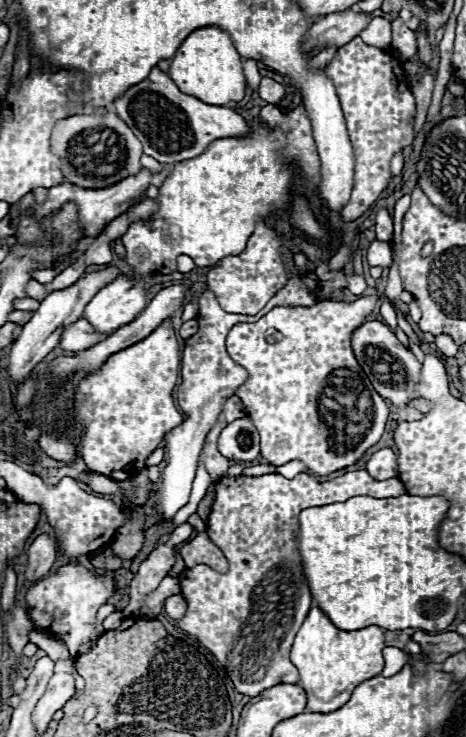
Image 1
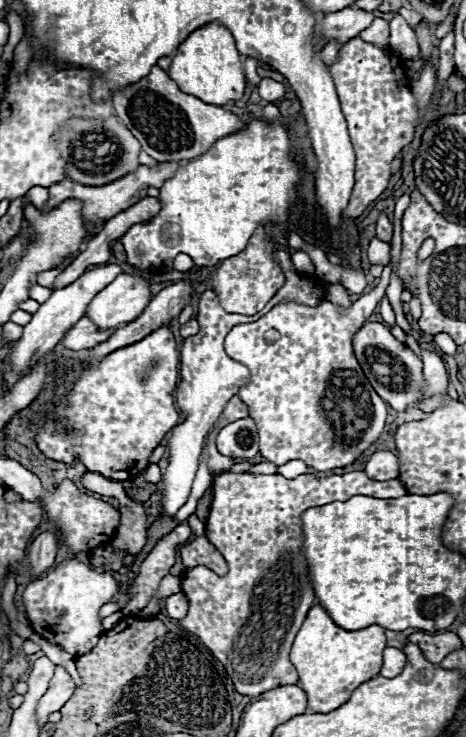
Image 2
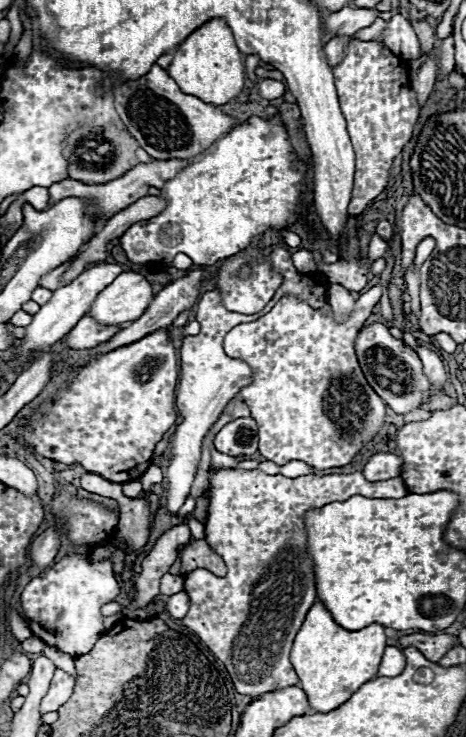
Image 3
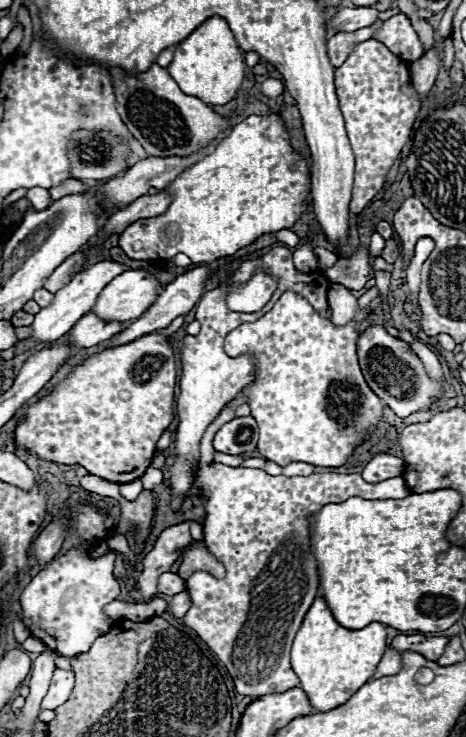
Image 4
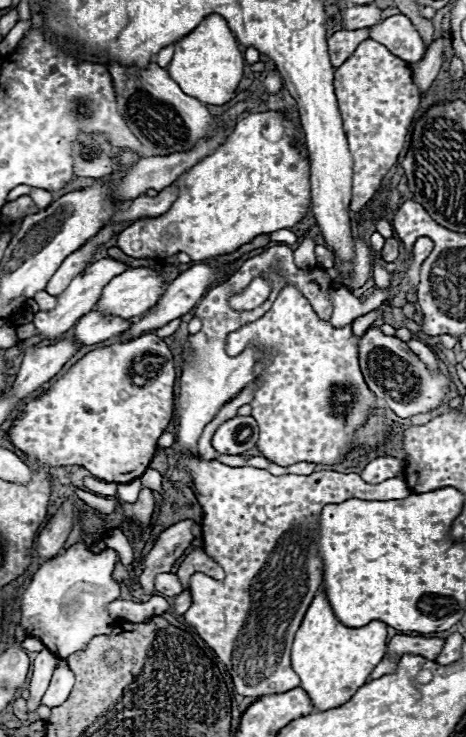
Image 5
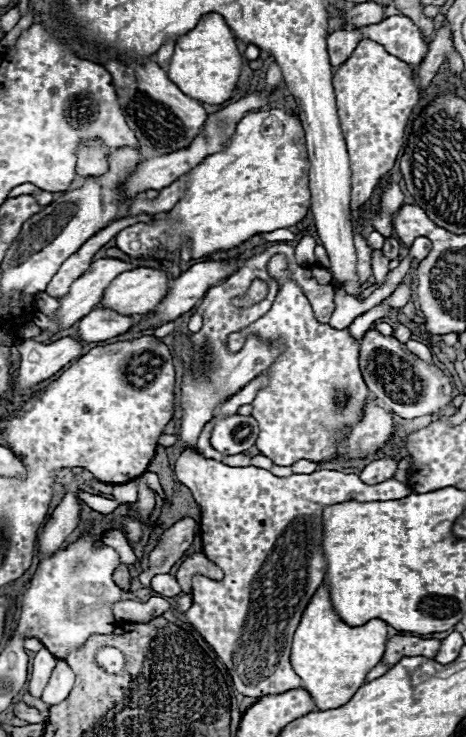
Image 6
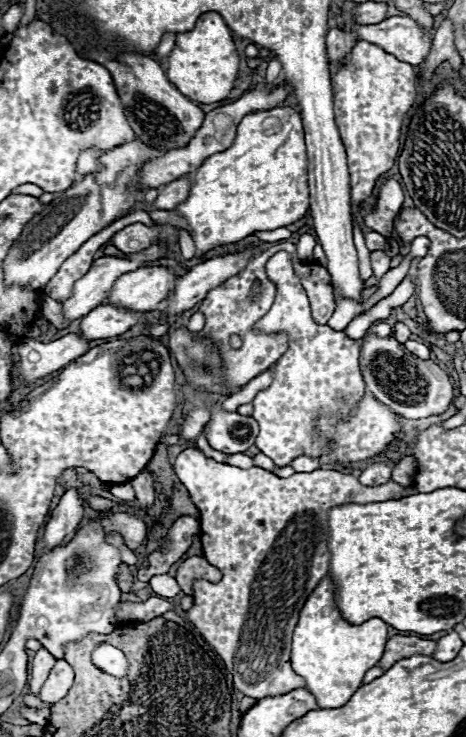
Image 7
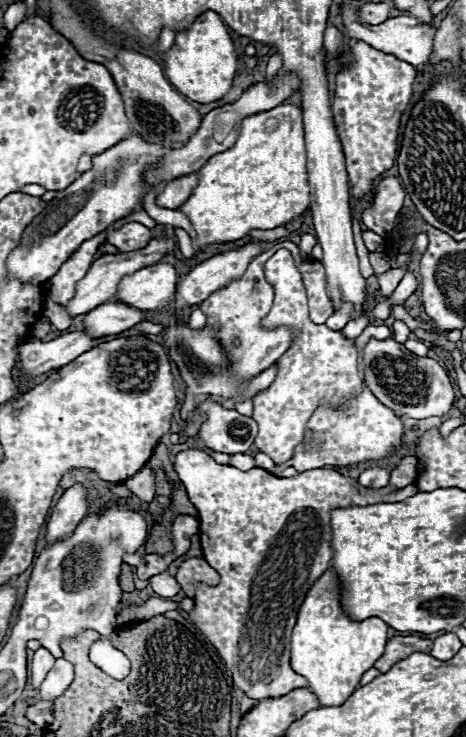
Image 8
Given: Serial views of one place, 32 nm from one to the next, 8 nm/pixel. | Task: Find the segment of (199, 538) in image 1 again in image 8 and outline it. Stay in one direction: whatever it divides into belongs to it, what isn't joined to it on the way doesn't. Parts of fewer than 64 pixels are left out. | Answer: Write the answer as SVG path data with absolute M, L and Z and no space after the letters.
M188 558L180 564L176 580L182 586L182 590L186 592L186 596L194 598L196 582L206 582L206 584L214 586L220 582L220 574L204 558Z

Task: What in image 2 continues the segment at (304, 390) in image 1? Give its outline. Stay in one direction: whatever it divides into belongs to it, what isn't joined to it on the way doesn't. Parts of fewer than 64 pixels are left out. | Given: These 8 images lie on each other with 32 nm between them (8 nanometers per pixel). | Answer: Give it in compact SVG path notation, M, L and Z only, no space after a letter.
M390 263L382 272L382 282L370 294L362 294L348 308L340 308L328 300L324 300L320 306L282 302L260 320L238 324L228 332L224 344L228 356L250 370L250 382L238 390L238 396L248 406L250 418L258 426L260 454L268 462L282 466L290 460L302 460L314 472L330 472L354 464L354 460L380 438L386 424L388 406L366 380L354 356L352 338L382 300L391 272Z

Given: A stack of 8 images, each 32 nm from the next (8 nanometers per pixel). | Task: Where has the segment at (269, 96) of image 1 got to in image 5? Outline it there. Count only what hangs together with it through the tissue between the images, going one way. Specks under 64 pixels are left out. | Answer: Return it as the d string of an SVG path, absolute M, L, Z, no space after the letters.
M272 70L264 80L264 92L272 96L272 94L278 94L280 90L282 90L282 78L280 78L278 70Z

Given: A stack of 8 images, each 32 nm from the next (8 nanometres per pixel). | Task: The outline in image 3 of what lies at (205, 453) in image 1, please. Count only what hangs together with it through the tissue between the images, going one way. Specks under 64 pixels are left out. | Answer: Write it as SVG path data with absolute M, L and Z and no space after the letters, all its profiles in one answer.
M214 446L210 450L212 454L212 460L210 460L210 468L234 468L240 460L234 458L234 456L226 456L226 454L220 454Z

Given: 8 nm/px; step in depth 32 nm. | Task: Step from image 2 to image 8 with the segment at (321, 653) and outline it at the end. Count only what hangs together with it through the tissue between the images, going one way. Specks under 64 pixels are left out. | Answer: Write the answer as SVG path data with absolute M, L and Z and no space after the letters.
M326 570L306 594L292 632L292 670L308 680L308 688L318 696L320 706L340 706L358 688L366 670L382 656L388 642L388 624L380 618L352 622L338 604L340 582L334 570Z

